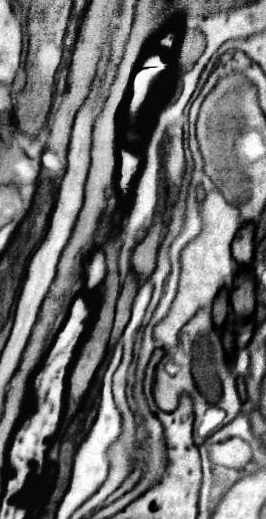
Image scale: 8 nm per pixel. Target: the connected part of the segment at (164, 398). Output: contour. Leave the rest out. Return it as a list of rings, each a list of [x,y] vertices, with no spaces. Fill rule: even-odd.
[[[156,370],[156,378],[154,378],[154,386],[152,386],[152,396],[154,396],[154,402],[156,402],[156,406],[160,410],[170,412],[172,408],[176,408],[180,392],[186,392],[186,394],[192,396],[194,408],[196,408],[196,420],[202,420],[208,404],[198,394],[196,386],[192,384],[192,378],[190,376],[182,378],[182,376],[170,374],[170,372],[158,372]]]

